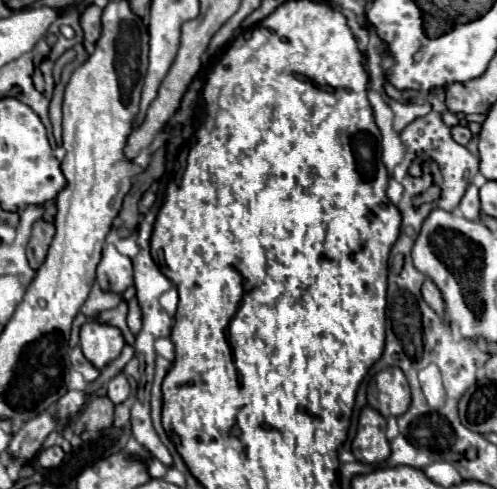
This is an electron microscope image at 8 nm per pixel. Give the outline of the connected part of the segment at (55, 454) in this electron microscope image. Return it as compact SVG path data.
M52 445L52 447L42 449L40 455L38 455L38 463L40 463L42 467L46 467L46 469L60 465L62 459L64 459L64 451L62 451L58 445Z

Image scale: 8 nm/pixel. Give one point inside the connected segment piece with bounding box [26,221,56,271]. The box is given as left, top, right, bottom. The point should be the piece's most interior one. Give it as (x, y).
(42, 234)

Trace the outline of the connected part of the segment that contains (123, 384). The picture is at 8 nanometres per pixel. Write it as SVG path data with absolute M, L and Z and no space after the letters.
M118 373L118 375L114 375L110 381L108 381L108 397L110 397L110 401L112 403L122 403L122 401L126 401L128 399L128 395L130 395L130 385L128 385L128 379L126 379L126 375L124 373Z

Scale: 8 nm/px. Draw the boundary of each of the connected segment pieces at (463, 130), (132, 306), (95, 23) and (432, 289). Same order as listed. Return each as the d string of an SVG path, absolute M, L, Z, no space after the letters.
M456 125L456 127L452 127L452 137L454 137L456 143L460 143L460 145L468 145L468 141L472 139L472 133L470 133L468 127L464 127L464 125Z
M136 299L128 301L128 317L126 317L126 321L128 321L130 331L136 335L140 331L140 325L142 325L142 321L140 321L140 307L138 307Z
M90 5L82 17L80 17L80 25L84 29L84 41L86 43L96 43L100 39L100 33L102 33L102 9L96 7L96 5Z
M426 279L426 281L424 281L424 285L422 285L422 297L424 297L424 301L426 301L438 315L444 313L442 295L440 295L440 291L436 289L436 285L434 285L432 279Z

